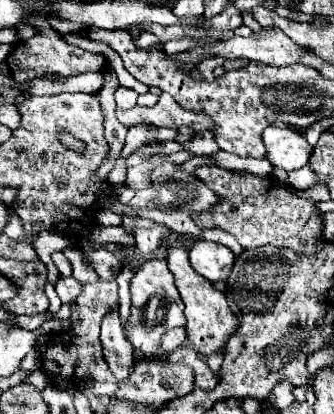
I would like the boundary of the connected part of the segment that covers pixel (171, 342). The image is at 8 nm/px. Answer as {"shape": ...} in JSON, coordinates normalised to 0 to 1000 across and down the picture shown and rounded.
{"shape":[[[515,792],[485,812],[485,850],[515,850],[557,826],[557,797],[551,792]]]}

